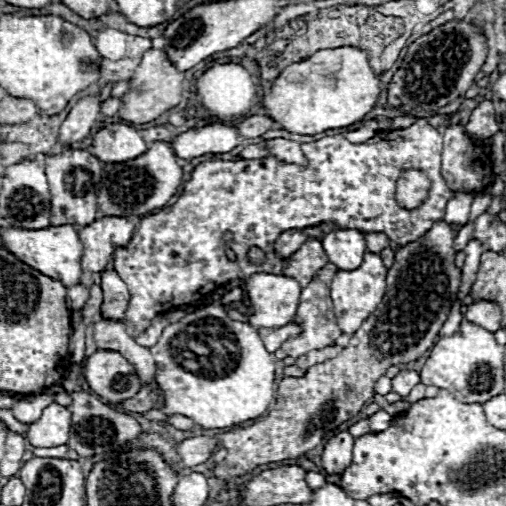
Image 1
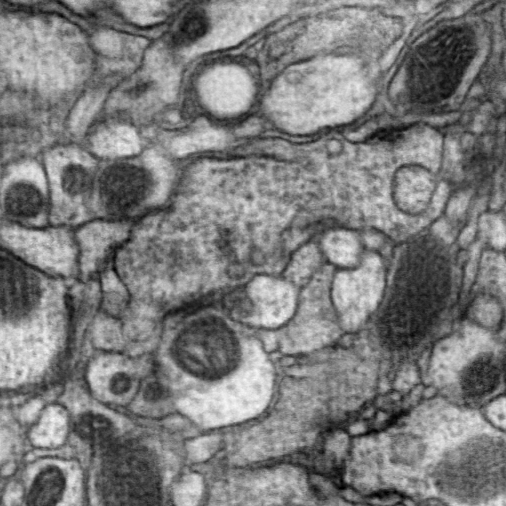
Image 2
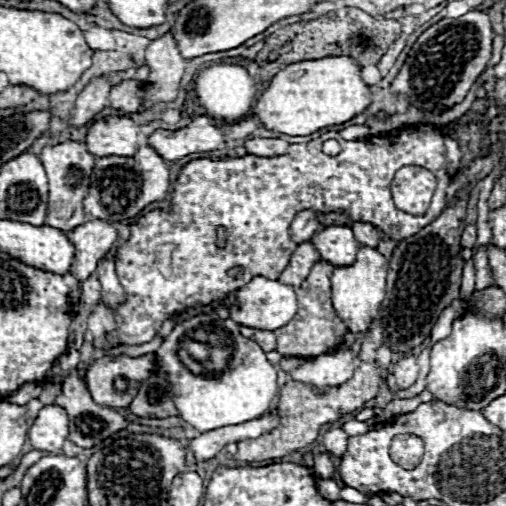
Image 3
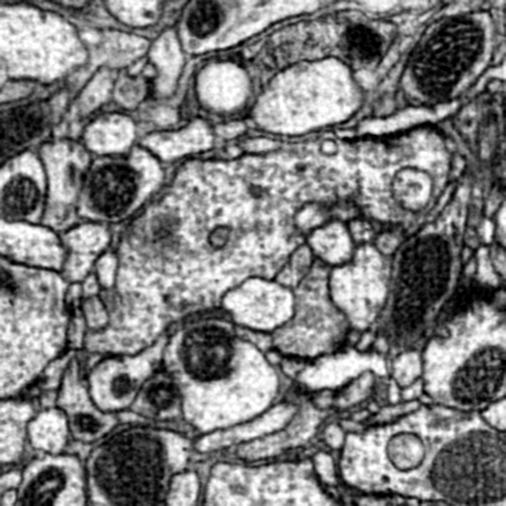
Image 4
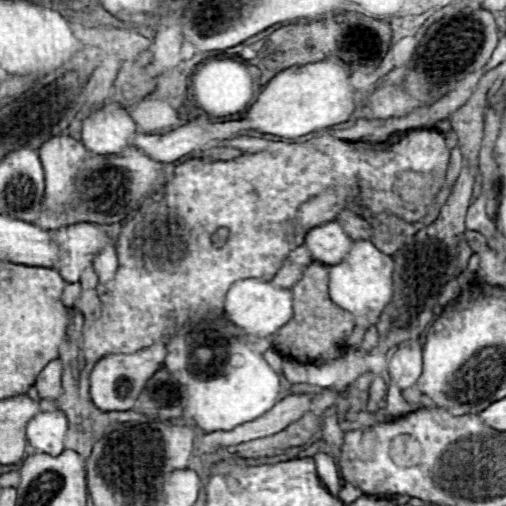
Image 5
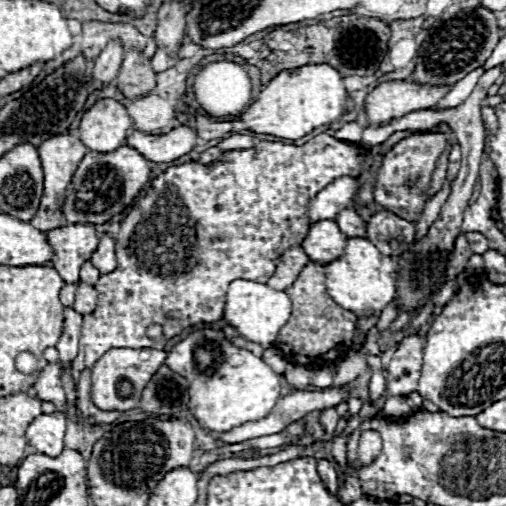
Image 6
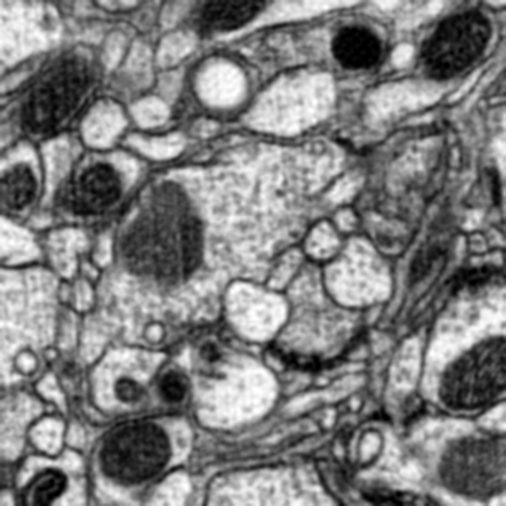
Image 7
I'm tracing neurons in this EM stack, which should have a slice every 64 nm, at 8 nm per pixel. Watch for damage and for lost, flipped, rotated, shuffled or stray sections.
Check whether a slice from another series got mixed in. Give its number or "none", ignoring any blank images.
none

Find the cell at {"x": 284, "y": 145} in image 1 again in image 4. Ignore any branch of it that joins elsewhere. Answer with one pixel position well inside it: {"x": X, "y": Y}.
{"x": 256, "y": 145}

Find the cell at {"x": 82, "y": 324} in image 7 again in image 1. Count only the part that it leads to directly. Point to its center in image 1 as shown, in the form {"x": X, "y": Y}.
{"x": 177, "y": 256}

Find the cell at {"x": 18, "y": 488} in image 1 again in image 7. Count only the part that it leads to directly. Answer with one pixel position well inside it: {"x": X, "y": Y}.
{"x": 7, "y": 505}

